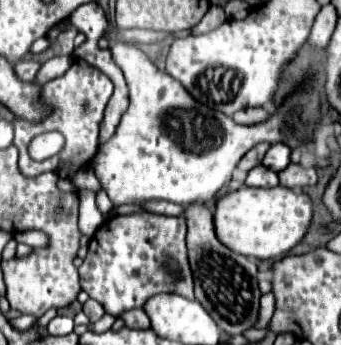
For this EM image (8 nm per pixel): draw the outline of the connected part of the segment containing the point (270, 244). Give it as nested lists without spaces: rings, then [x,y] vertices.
[[[241,187],[217,199],[215,205],[215,235],[223,245],[255,259],[281,259],[307,233],[313,207],[305,193],[295,193],[287,187]]]

